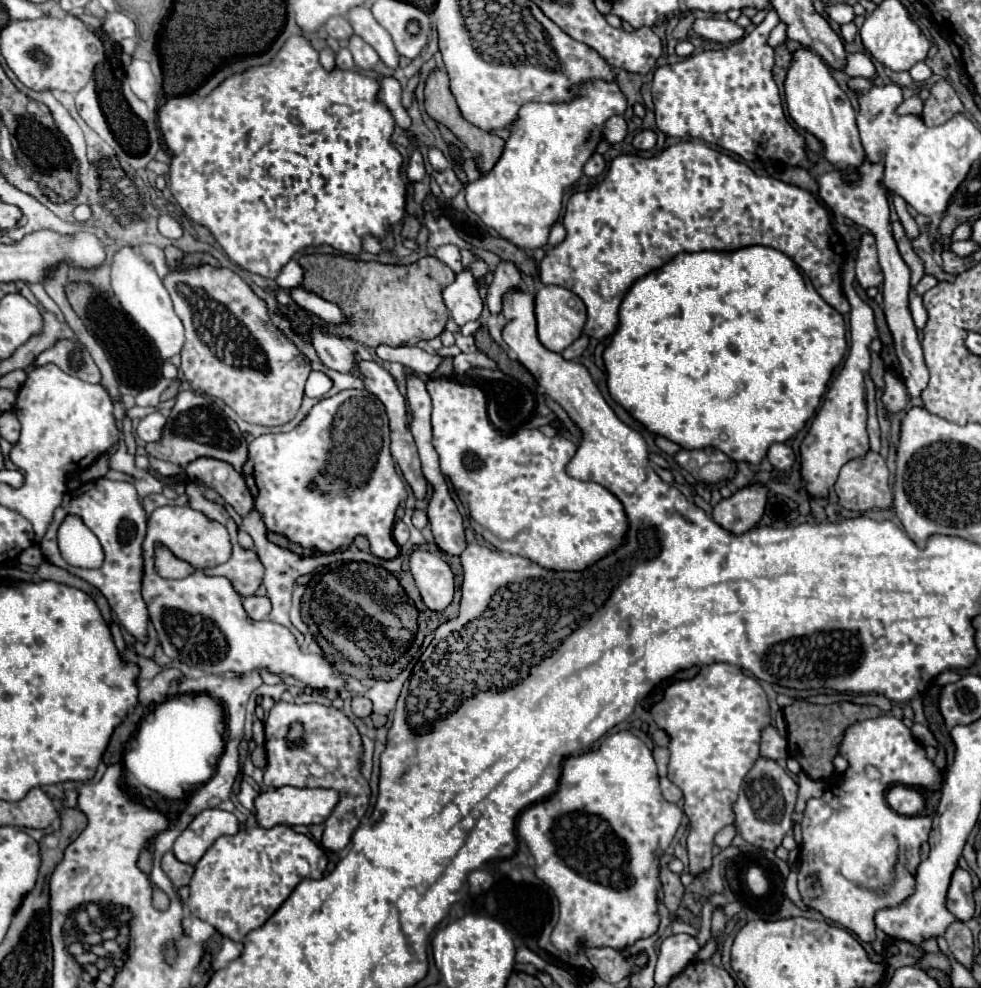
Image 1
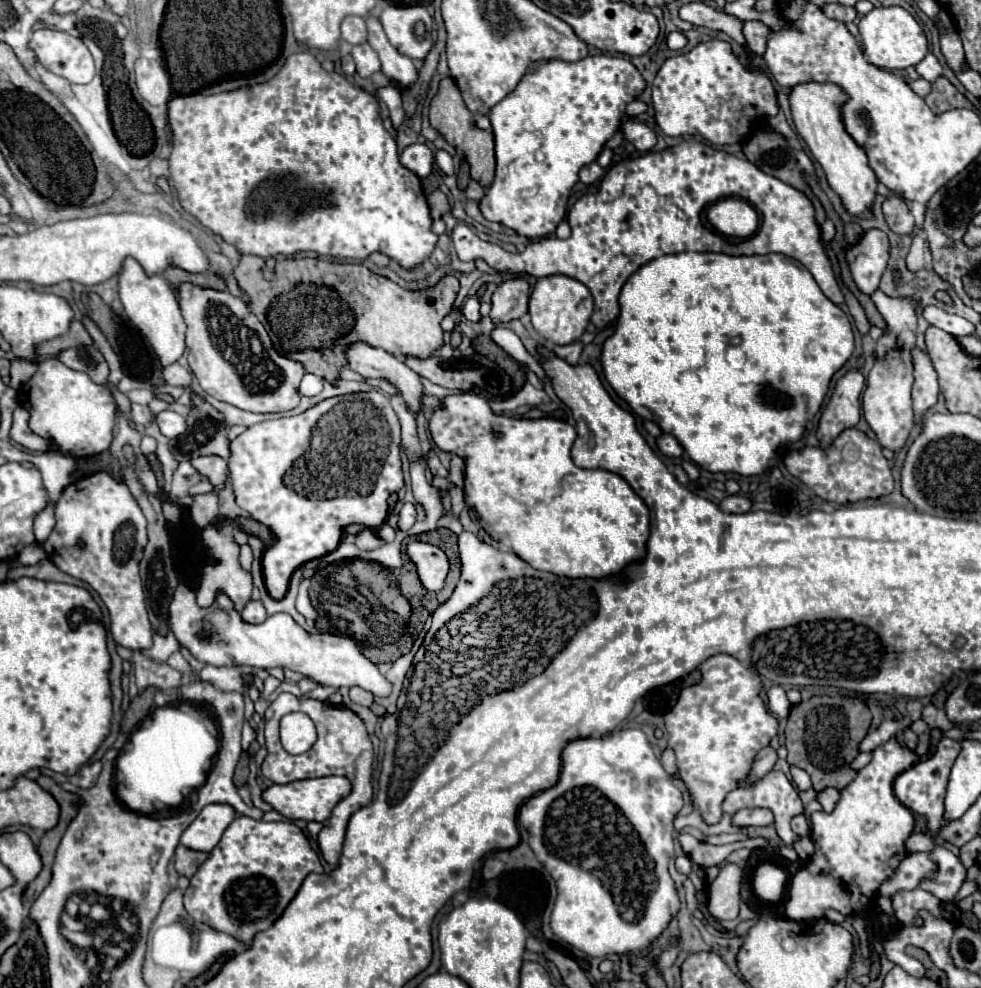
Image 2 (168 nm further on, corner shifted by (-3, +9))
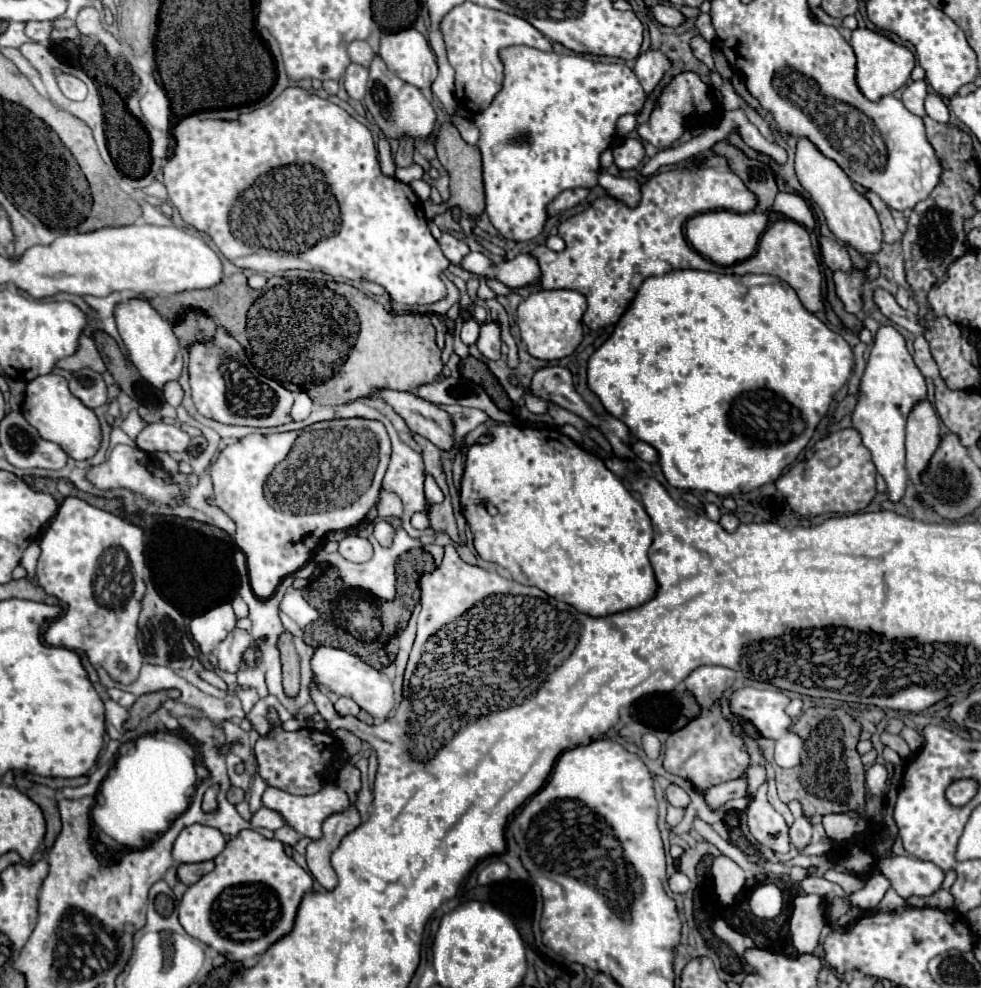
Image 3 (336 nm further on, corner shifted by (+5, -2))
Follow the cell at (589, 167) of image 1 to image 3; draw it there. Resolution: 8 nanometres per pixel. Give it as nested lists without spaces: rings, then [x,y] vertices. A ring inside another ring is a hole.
[[[574,188],[574,190],[564,190],[550,206],[548,206],[548,214],[554,216],[554,212],[562,212],[568,210],[572,206],[576,206],[580,200],[584,200],[588,196],[588,188]]]

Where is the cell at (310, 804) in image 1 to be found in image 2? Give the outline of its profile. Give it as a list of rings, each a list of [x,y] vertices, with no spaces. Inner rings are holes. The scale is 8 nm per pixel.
[[[320,777],[320,779],[304,779],[304,781],[294,781],[294,783],[286,783],[286,785],[272,785],[262,793],[262,799],[266,803],[270,803],[278,813],[282,813],[286,819],[302,819],[302,821],[326,821],[330,817],[330,811],[334,809],[334,805],[342,799],[348,797],[352,791],[352,783],[346,777]]]

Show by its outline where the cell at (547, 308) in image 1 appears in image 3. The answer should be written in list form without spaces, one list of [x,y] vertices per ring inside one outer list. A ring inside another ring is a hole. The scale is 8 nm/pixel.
[[[536,290],[518,306],[520,338],[528,346],[528,352],[540,360],[560,360],[570,356],[582,342],[582,314],[586,300],[576,290]]]

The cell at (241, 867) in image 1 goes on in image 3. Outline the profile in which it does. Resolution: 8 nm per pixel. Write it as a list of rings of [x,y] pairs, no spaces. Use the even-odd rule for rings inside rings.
[[[242,830],[238,836],[228,840],[226,848],[214,858],[214,864],[216,866],[212,872],[204,874],[196,884],[192,884],[184,892],[178,908],[180,924],[192,938],[218,950],[228,960],[240,962],[244,958],[262,954],[272,942],[292,930],[298,904],[302,896],[312,890],[314,880],[310,872],[306,872],[290,856],[286,856],[284,844],[280,840],[264,838],[254,830]]]

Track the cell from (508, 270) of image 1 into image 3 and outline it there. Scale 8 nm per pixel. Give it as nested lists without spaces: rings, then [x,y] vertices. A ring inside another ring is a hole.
[[[490,320],[486,324],[480,326],[480,338],[478,338],[478,350],[490,358],[490,360],[498,360],[500,358],[500,322],[498,320]]]

